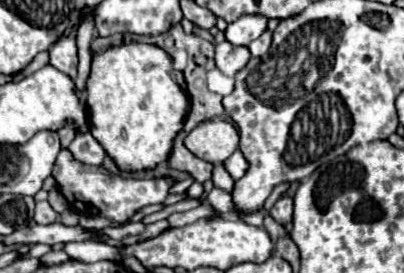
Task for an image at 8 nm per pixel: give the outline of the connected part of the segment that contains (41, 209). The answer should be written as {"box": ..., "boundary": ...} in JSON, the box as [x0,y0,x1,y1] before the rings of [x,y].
{"box":[35,201,57,225],"boundary":[[[39,201],[35,205],[35,221],[41,223],[41,225],[47,225],[47,223],[53,223],[57,219],[57,213],[51,209],[51,205],[47,201]]]}

